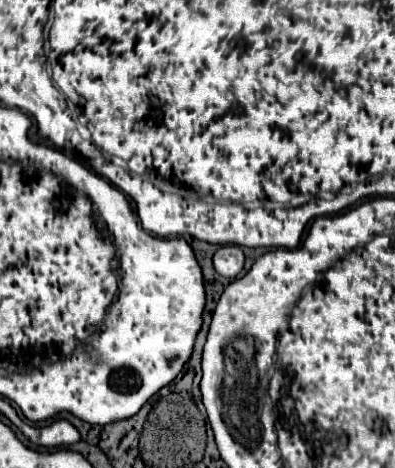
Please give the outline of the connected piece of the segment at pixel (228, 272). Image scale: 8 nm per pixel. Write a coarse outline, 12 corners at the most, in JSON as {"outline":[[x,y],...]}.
{"outline":[[221,246],[213,256],[215,270],[235,278],[245,256],[239,246]]}

